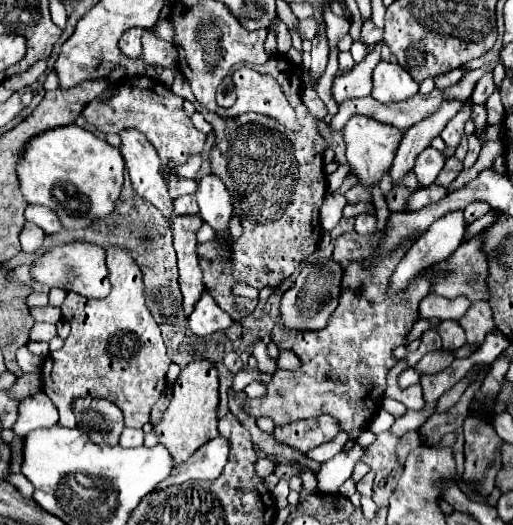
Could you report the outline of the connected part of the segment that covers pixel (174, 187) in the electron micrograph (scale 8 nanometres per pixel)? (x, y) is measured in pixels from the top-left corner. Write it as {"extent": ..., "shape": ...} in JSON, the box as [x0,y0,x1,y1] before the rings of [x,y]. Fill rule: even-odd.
{"extent":[165,171,197,197],"shape":[[[175,171],[173,173],[165,173],[165,183],[169,187],[169,195],[171,197],[179,197],[179,195],[187,195],[187,193],[195,193],[197,191],[195,181],[179,177]]]}

